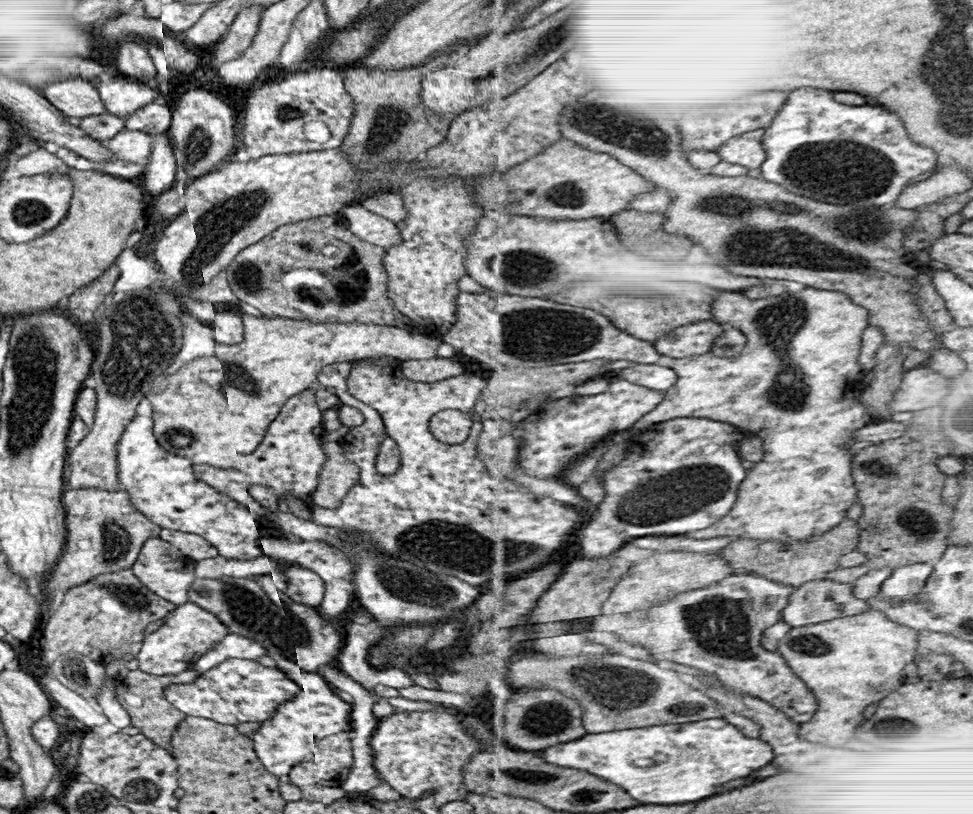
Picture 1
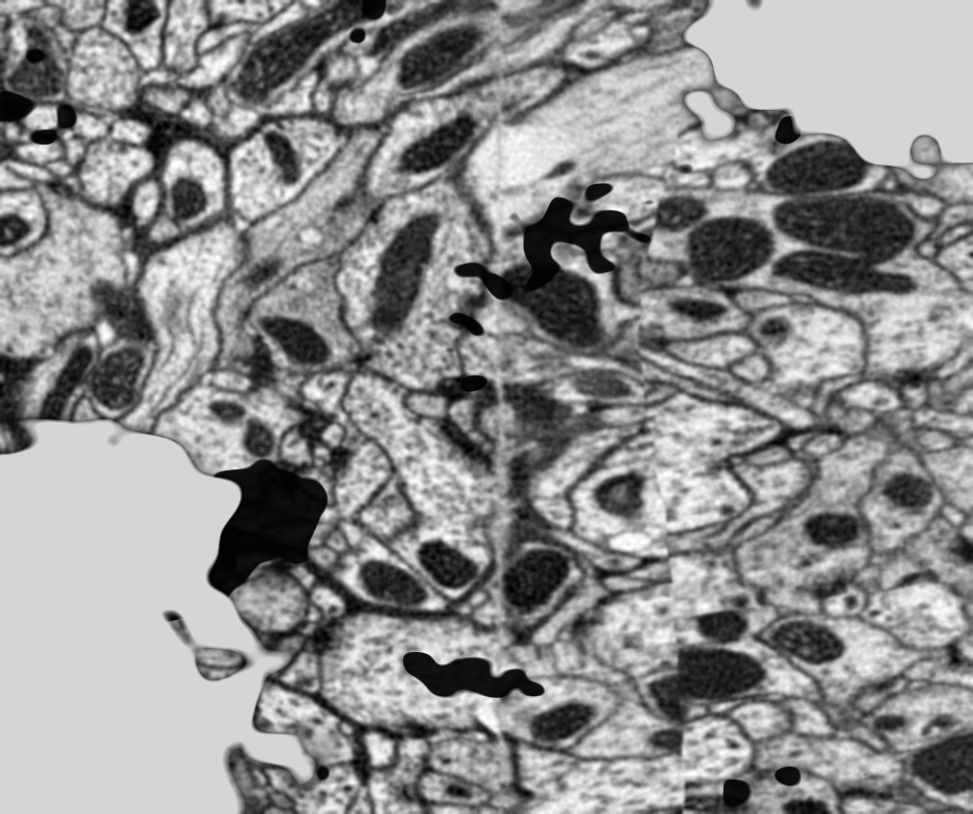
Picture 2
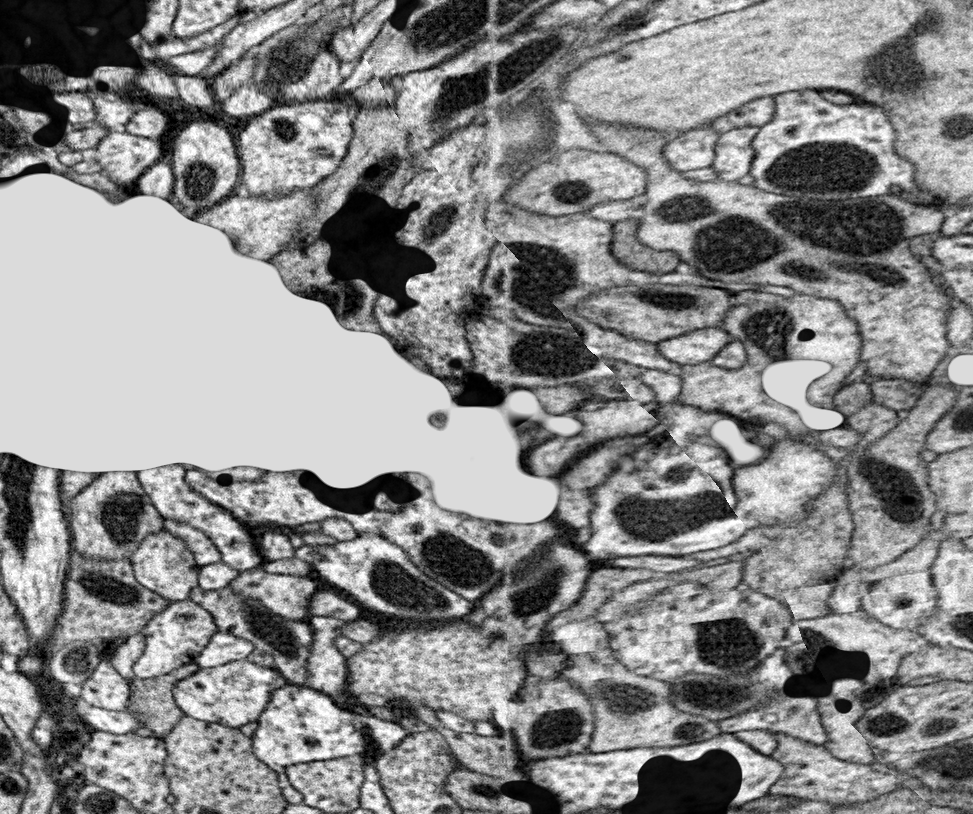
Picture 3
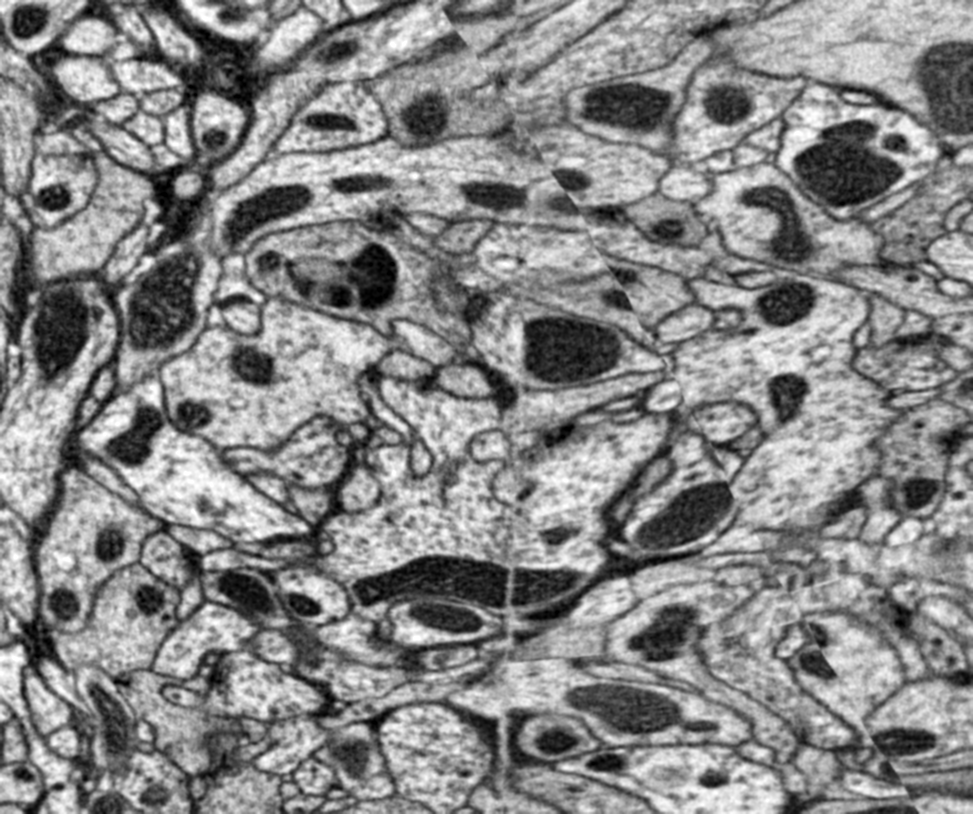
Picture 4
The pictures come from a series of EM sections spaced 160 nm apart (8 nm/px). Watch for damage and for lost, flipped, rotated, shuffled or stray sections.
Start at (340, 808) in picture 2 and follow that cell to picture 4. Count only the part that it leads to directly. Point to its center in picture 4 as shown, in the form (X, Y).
(312, 778)

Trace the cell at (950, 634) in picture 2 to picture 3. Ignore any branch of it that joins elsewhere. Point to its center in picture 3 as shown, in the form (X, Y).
(908, 602)

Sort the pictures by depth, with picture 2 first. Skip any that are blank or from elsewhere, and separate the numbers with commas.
2, 3, 1, 4

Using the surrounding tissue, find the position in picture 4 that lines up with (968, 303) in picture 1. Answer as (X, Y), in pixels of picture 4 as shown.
(959, 299)

